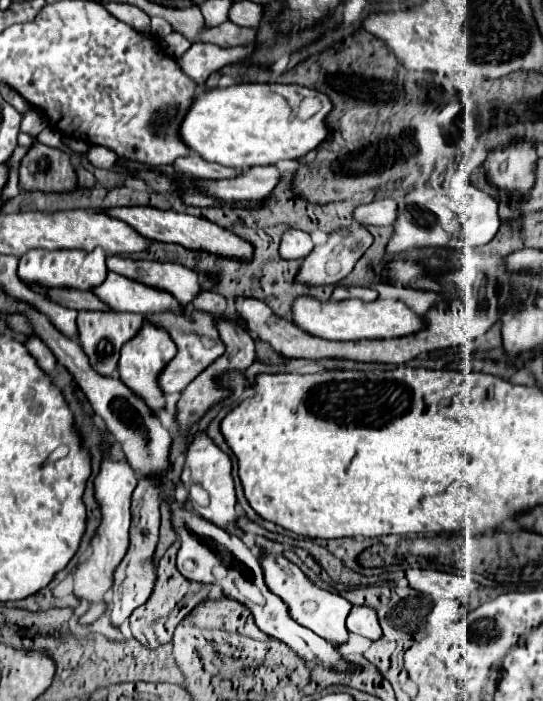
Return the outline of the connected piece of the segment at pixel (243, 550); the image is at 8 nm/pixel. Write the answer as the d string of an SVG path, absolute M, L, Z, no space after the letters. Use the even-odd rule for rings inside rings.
M169 476L163 478L163 494L167 494L171 498L173 526L179 534L179 540L181 540L181 548L179 548L179 554L177 554L177 568L185 578L195 580L195 582L203 582L203 584L221 586L225 596L245 604L253 612L255 624L265 634L269 634L273 638L279 638L281 642L289 644L307 662L323 664L323 666L329 666L329 668L335 668L335 670L349 670L349 672L355 670L349 662L341 660L341 654L337 650L333 650L333 646L329 646L327 640L323 640L321 636L317 636L309 628L299 626L289 616L289 610L287 610L285 602L279 596L275 596L273 592L269 592L269 588L265 586L257 556L237 536L227 534L225 530L217 528L211 522L205 522L195 512L187 510L183 506L183 502L175 500L173 498L173 482L171 482Z

